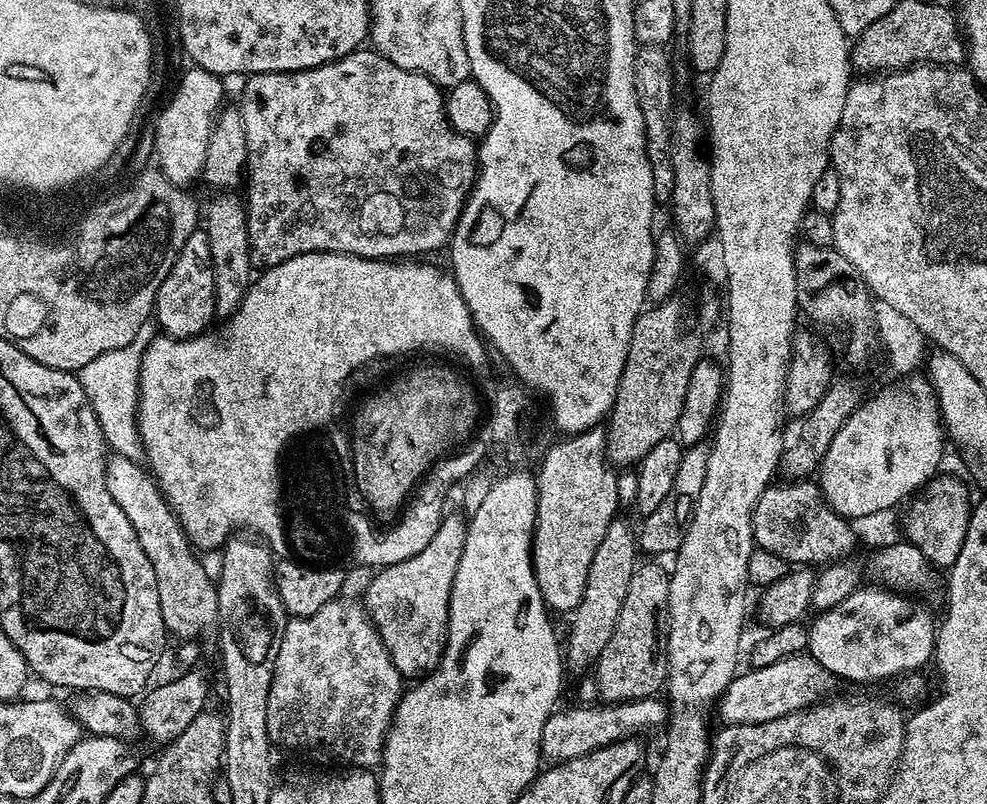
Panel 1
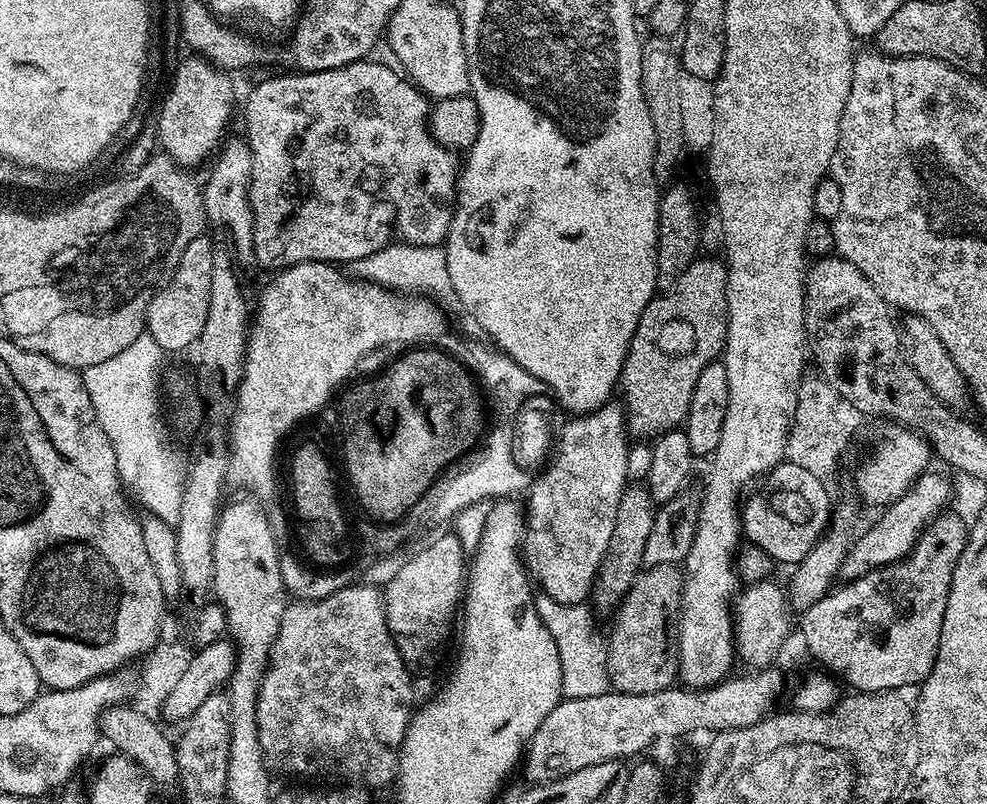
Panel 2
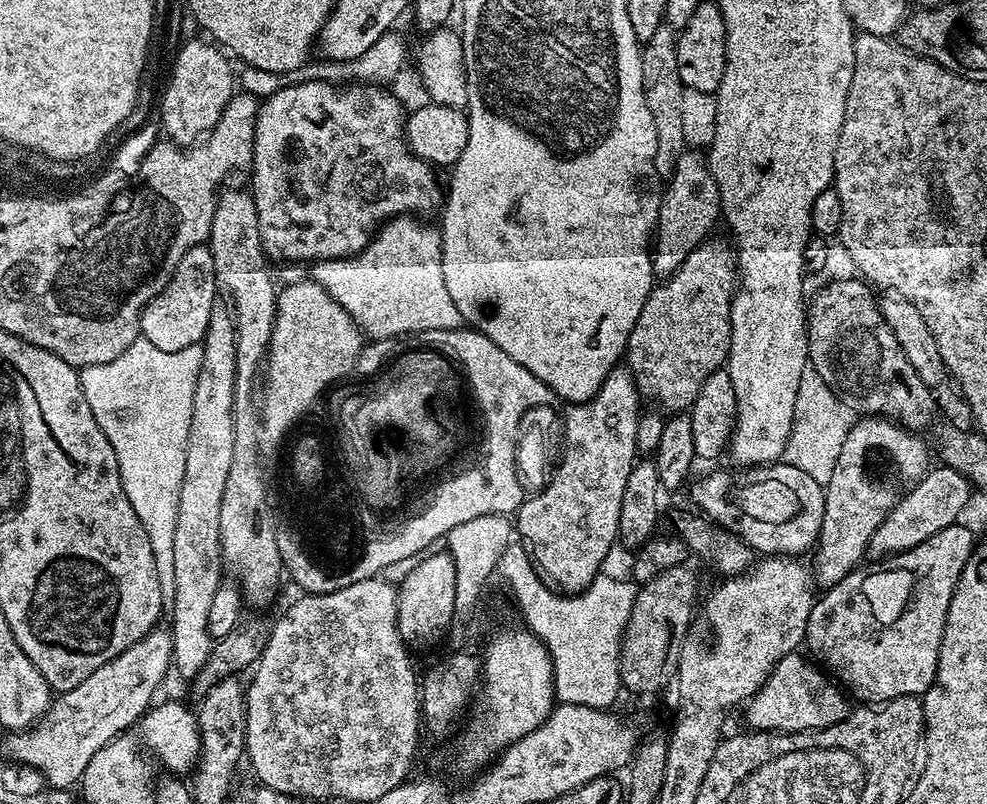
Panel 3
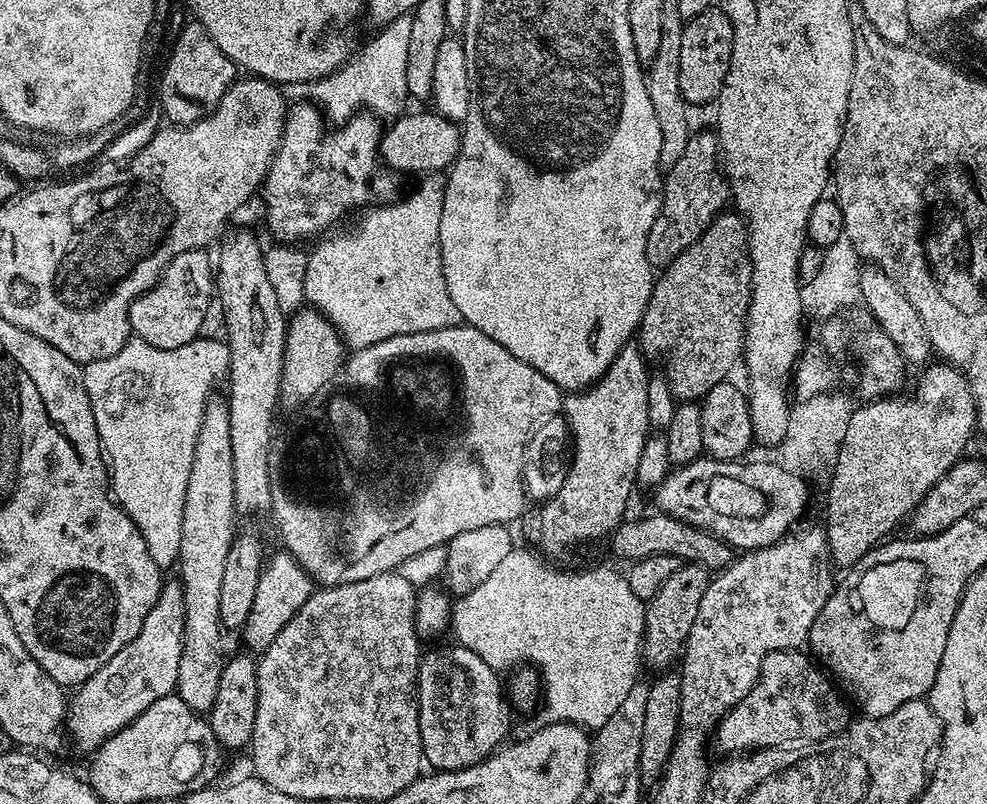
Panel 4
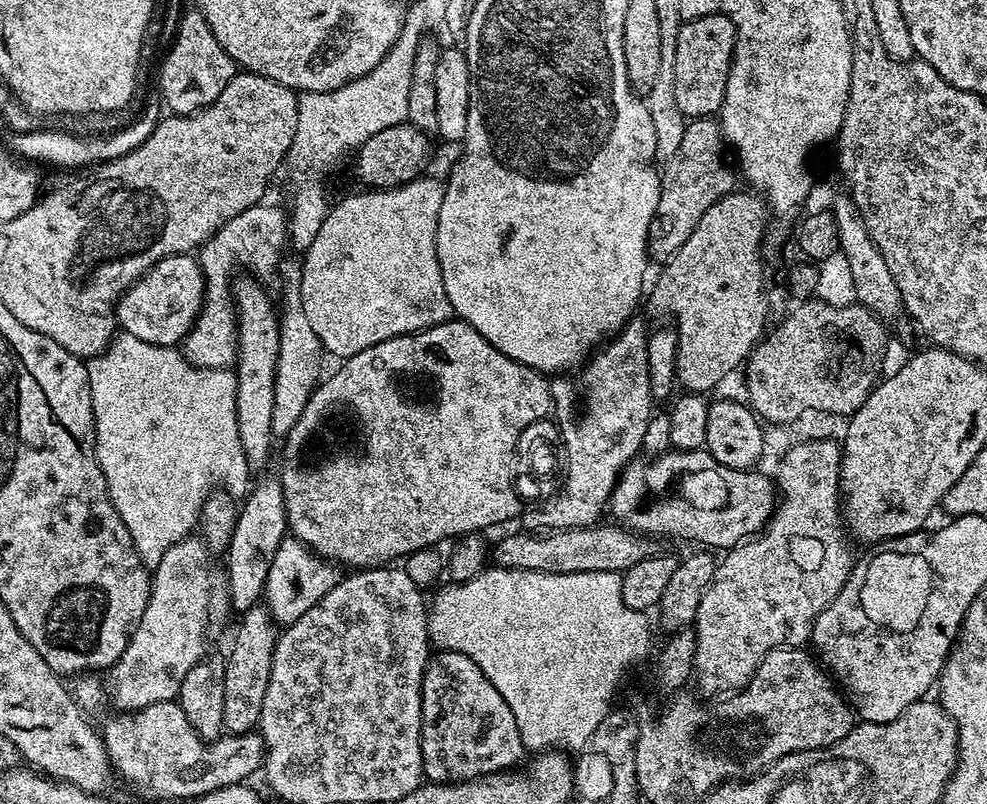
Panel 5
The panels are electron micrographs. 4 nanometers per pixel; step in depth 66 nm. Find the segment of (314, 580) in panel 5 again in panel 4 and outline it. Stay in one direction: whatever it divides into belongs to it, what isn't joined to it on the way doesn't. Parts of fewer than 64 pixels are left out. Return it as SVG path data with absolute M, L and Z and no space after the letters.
M277 550L272 556L267 557L266 563L260 577L258 578L258 591L254 593L254 607L250 609L250 618L246 618L242 635L244 635L244 644L249 653L262 654L274 642L276 635L302 610L302 606L307 602L309 596L314 591L314 581L312 575L300 565L285 550Z

